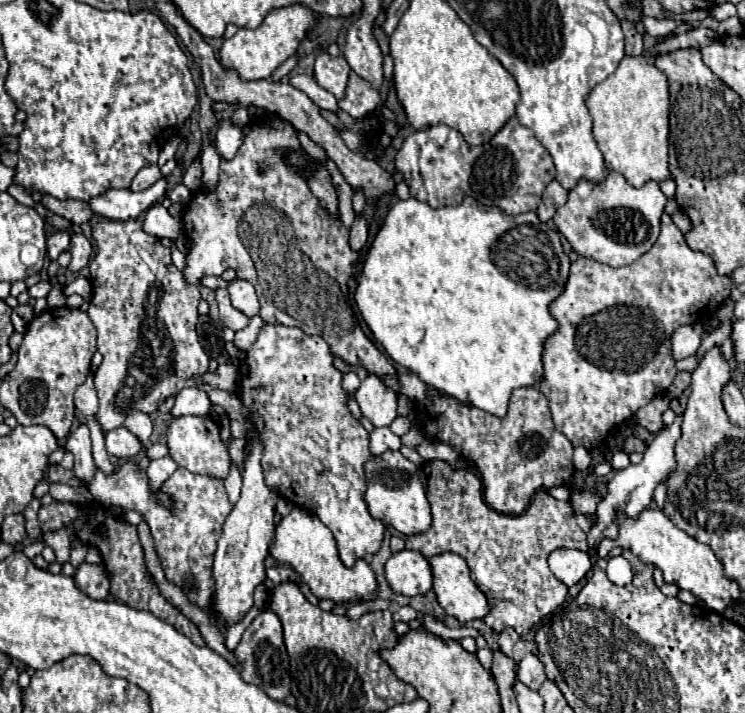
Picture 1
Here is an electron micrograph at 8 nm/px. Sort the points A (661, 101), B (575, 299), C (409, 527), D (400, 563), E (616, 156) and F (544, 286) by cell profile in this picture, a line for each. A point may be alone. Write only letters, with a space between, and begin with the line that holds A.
A E
B
C
D
F

